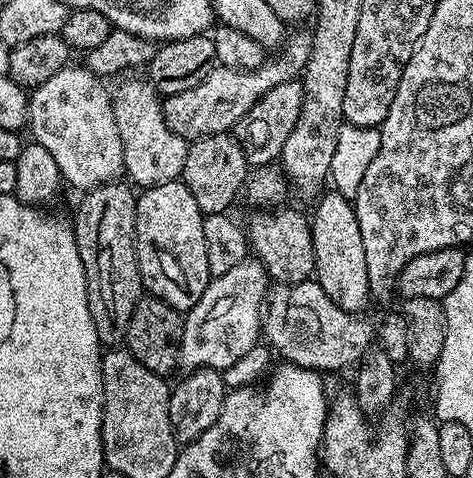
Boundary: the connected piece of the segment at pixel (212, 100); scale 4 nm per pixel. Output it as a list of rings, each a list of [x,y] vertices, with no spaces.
[[[300,37],[290,41],[276,53],[281,52],[277,55],[276,61],[266,59],[262,67],[257,69],[217,67],[210,71],[210,75],[206,75],[202,83],[198,83],[198,87],[186,92],[169,94],[164,101],[164,123],[179,137],[185,139],[209,137],[215,133],[235,130],[242,115],[246,115],[246,111],[250,111],[250,107],[254,107],[254,103],[258,103],[258,99],[266,95],[266,91],[274,91],[278,83],[297,80],[303,74],[304,64],[308,62],[309,42],[305,39],[303,41]]]

